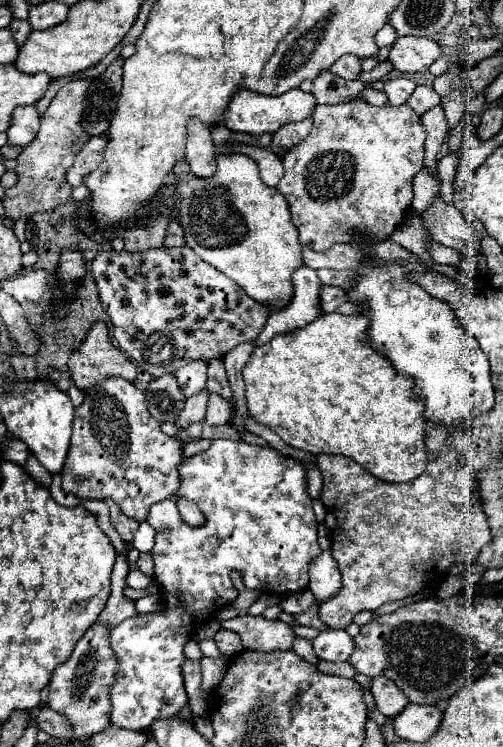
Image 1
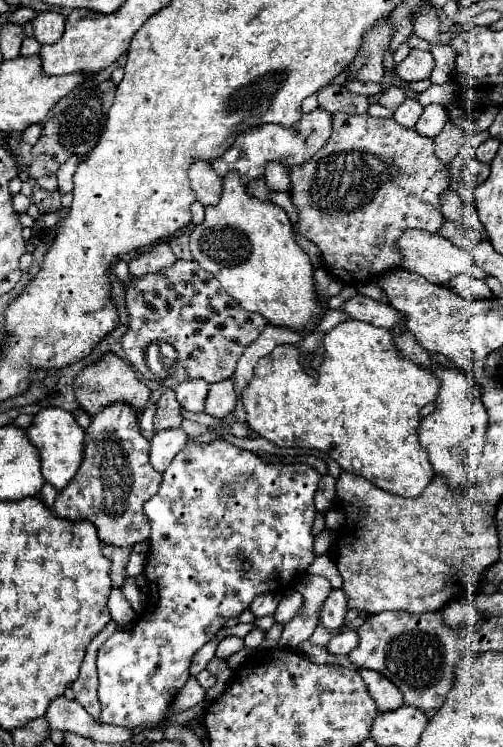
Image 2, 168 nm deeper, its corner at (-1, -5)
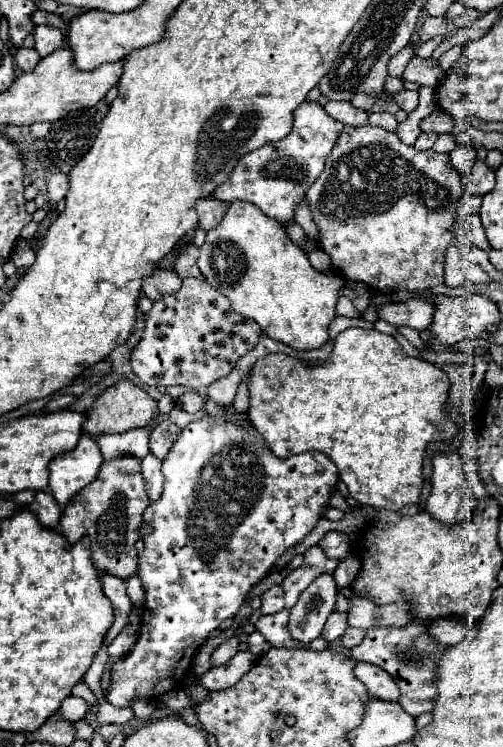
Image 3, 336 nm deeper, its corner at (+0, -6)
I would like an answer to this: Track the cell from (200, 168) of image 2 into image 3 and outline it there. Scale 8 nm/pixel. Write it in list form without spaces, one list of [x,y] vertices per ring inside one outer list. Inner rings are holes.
[[[212,194],[206,198],[200,198],[196,202],[196,212],[198,212],[198,222],[204,230],[210,230],[212,226],[216,226],[220,222],[220,218],[224,216],[224,210],[228,208],[226,202],[220,202],[218,198],[214,198]]]

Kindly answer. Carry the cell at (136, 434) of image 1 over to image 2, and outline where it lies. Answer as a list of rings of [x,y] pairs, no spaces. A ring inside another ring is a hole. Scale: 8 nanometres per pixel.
[[[113,403],[91,419],[91,427],[85,431],[85,457],[77,471],[77,477],[71,479],[71,483],[59,493],[55,501],[57,517],[65,517],[69,521],[91,521],[97,527],[99,539],[115,547],[133,547],[135,543],[149,539],[151,529],[143,513],[143,503],[157,493],[163,477],[149,463],[149,441],[143,437],[137,417],[139,415],[129,405]]]

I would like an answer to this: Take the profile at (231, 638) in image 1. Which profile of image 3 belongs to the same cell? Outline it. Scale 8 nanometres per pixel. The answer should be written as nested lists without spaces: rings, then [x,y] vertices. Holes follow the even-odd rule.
[[[236,636],[230,638],[230,640],[226,640],[224,644],[220,644],[220,646],[214,650],[212,658],[210,658],[212,666],[222,666],[222,664],[226,664],[226,662],[238,652],[238,646],[240,646],[240,640],[238,640]]]

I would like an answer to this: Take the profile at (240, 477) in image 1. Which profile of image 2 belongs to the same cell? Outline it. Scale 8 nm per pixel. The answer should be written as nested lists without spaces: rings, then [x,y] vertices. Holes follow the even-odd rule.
[[[187,439],[185,449],[177,453],[163,473],[161,489],[145,501],[145,515],[151,525],[143,571],[149,589],[145,609],[131,629],[113,633],[99,647],[97,673],[99,703],[103,709],[101,723],[137,729],[163,721],[167,705],[189,679],[193,655],[211,641],[231,617],[245,611],[257,595],[293,587],[295,579],[305,573],[315,559],[311,525],[315,521],[313,497],[319,481],[321,475],[317,469],[305,463],[265,463],[255,453],[223,439],[211,443]],[[243,559],[251,563],[249,571],[243,569]]]

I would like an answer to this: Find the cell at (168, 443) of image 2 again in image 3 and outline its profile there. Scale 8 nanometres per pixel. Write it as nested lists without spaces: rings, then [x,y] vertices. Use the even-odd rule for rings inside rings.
[[[148,454],[142,460],[142,474],[144,474],[146,486],[148,486],[148,496],[152,500],[160,496],[160,490],[162,490],[162,484],[164,484],[164,476],[162,476],[160,468],[162,468],[162,460],[156,458],[154,454]]]

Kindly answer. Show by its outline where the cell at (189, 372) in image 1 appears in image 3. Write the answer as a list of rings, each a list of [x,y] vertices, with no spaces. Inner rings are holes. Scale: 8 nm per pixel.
[[[186,392],[176,400],[176,406],[182,408],[184,412],[198,412],[204,408],[204,404],[206,404],[206,398],[198,392]]]

